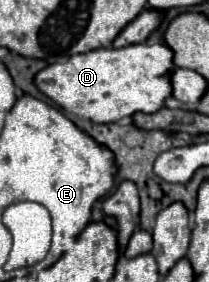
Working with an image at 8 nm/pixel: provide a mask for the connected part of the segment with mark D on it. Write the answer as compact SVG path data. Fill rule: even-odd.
M132 44L124 48L100 48L72 56L68 62L40 70L34 84L54 104L96 124L118 122L134 112L158 112L172 96L174 52L166 44Z

